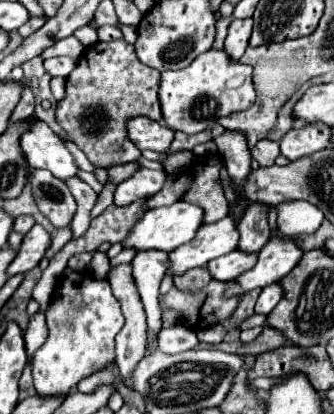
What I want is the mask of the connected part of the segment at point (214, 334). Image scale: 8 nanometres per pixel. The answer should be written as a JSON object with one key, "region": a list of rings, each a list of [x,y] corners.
{"region":[[[213,325],[213,327],[209,327],[209,329],[203,329],[203,331],[197,331],[197,337],[201,339],[201,341],[205,341],[205,343],[221,343],[223,341],[223,337],[225,337],[225,329],[223,329],[223,325]]]}

